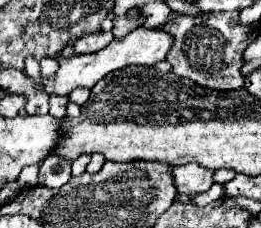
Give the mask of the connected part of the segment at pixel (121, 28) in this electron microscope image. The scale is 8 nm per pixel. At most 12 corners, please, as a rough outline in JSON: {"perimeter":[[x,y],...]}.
{"perimeter":[[115,17],[113,37],[123,39],[127,33],[143,23],[129,21],[127,17]]}

